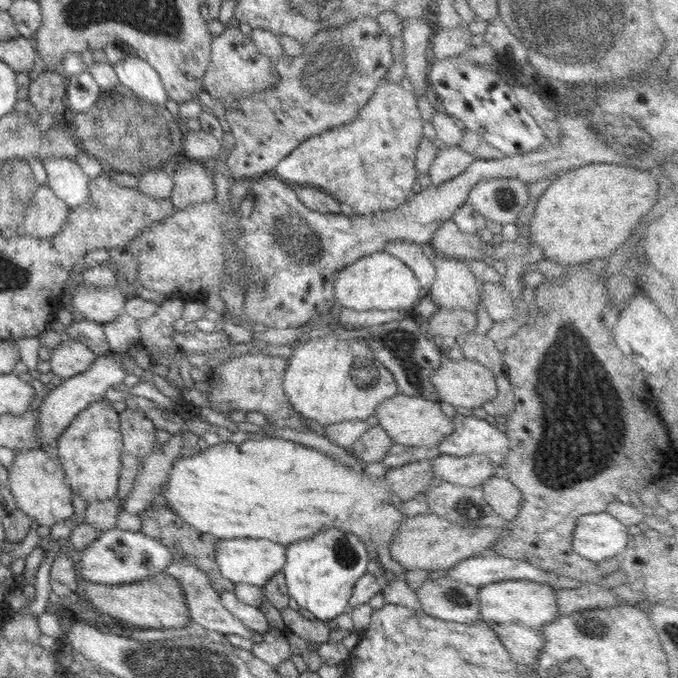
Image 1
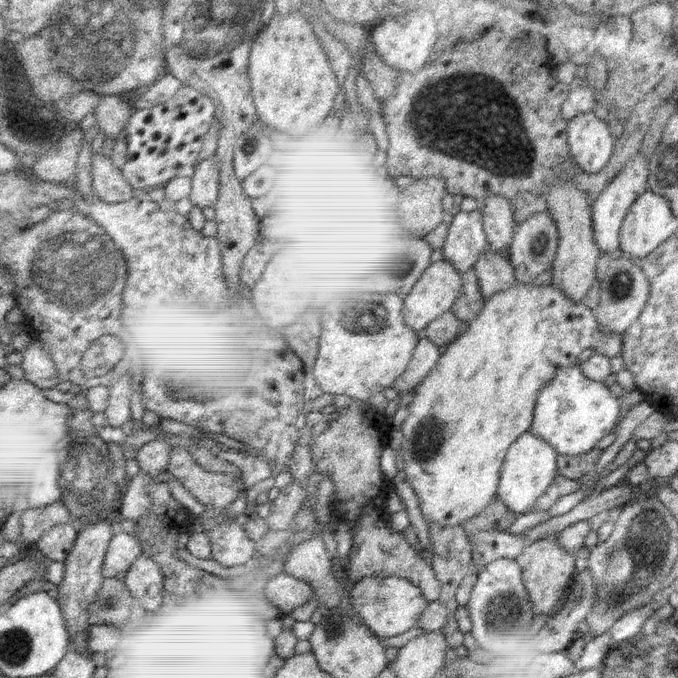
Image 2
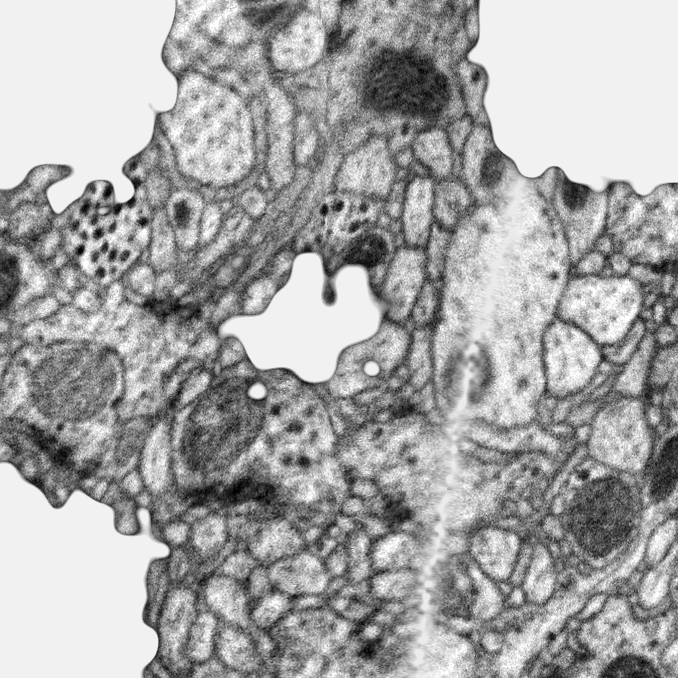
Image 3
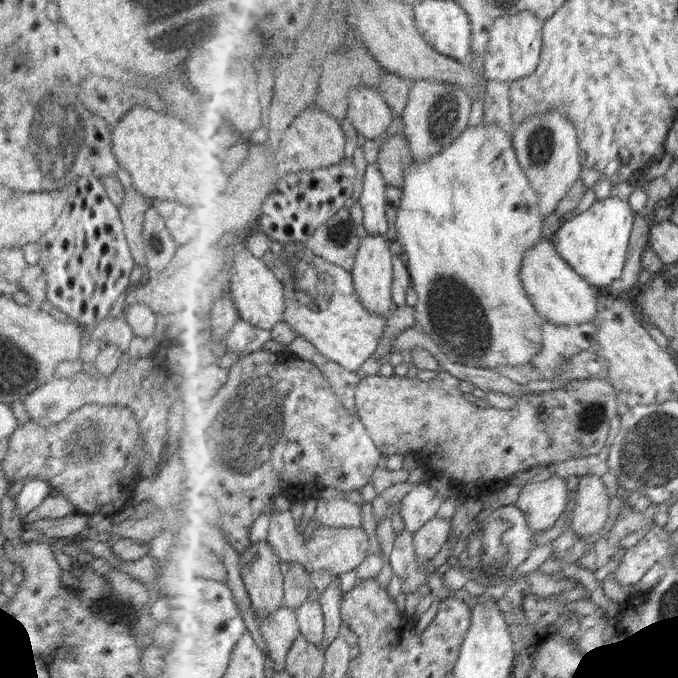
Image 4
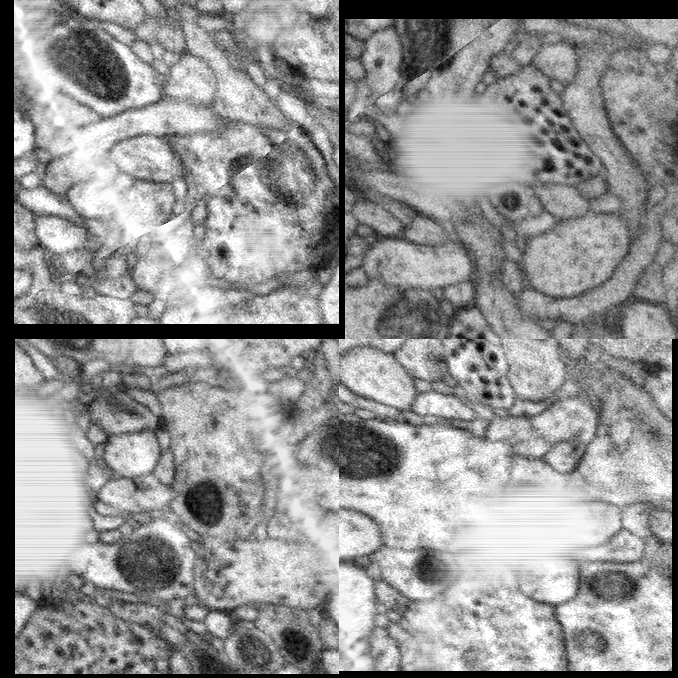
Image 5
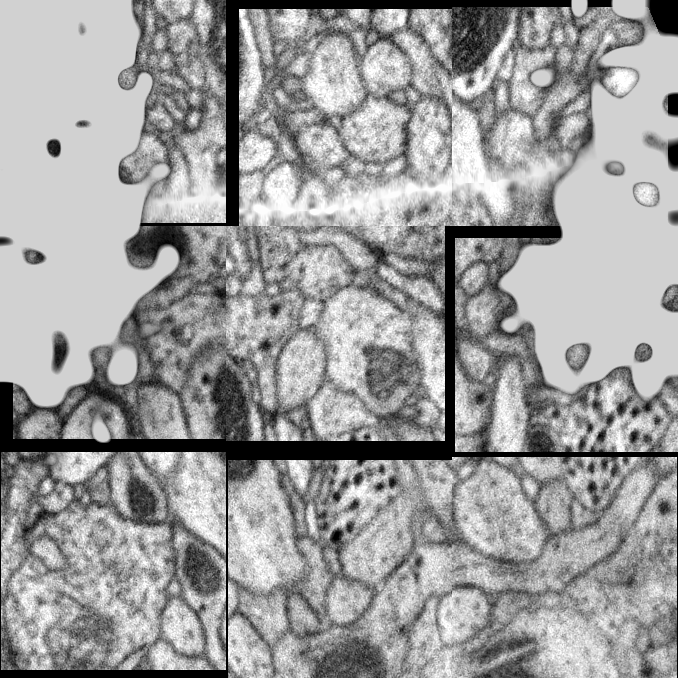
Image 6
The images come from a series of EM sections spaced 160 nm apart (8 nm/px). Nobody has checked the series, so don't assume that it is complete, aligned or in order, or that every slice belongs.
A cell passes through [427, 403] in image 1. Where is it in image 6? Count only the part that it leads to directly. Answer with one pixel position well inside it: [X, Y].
[301, 367]

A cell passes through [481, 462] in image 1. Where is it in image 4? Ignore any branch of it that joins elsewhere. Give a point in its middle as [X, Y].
[369, 114]

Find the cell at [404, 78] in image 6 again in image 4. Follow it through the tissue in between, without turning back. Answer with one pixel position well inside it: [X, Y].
[311, 620]

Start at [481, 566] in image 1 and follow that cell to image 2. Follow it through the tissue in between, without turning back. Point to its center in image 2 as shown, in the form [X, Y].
[608, 211]

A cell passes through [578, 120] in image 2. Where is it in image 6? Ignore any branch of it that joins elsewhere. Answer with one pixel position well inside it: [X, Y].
[247, 655]

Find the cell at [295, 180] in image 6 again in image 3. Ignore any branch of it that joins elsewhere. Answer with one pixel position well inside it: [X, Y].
[391, 551]

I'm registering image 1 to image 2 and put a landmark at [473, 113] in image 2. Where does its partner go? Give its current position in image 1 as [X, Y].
[588, 426]

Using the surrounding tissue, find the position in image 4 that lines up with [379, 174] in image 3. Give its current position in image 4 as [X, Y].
[327, 158]

